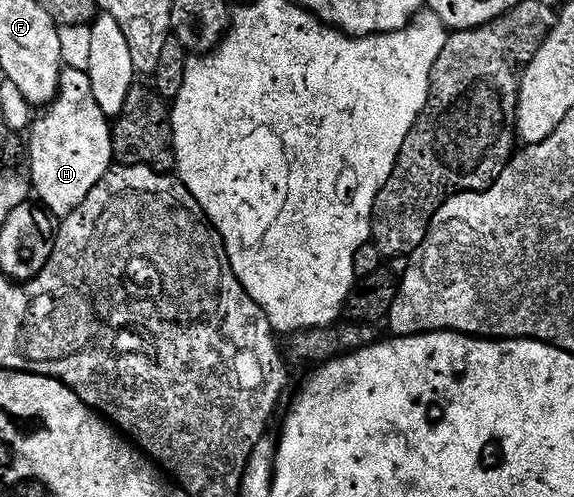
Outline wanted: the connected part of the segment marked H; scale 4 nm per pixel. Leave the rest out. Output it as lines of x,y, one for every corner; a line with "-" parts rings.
65,68
61,72
60,89
51,105
41,113
44,114
31,122
30,132
26,137
27,172
30,174
30,185
35,196
36,193
40,196
36,196
39,204
48,209
54,218
63,219
84,202
86,195
90,195
90,191
94,191
98,182
113,168
112,125
102,107
98,107
98,99
94,99
94,87
90,85
87,72
83,69

